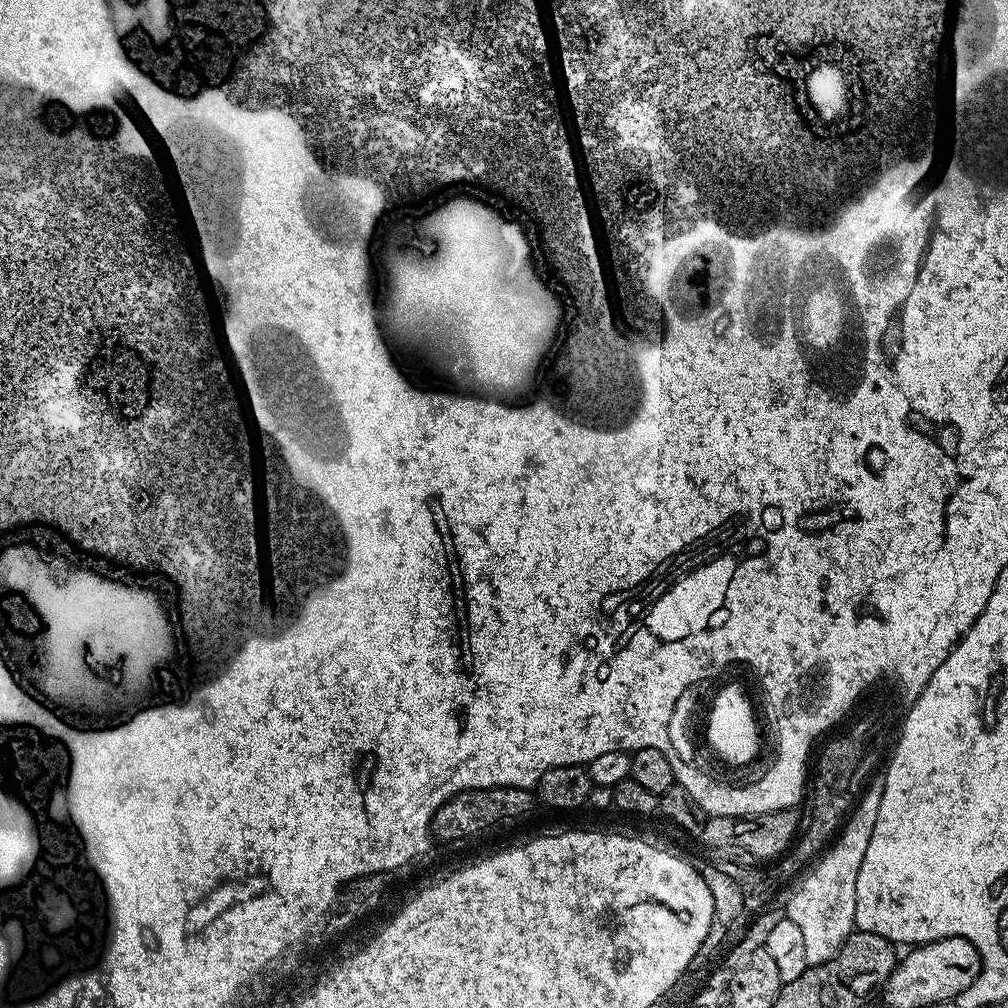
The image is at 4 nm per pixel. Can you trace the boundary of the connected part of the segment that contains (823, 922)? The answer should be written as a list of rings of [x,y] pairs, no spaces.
[[[883,783],[870,784],[851,809],[850,815],[843,821],[830,847],[803,873],[800,881],[804,881],[801,882],[800,889],[789,898],[788,904],[786,903],[786,918],[794,922],[798,930],[802,930],[809,961],[833,960],[846,938],[856,928],[854,906],[858,870],[862,870],[862,858],[866,858],[866,846],[870,846],[874,822],[878,822],[878,806],[882,802],[884,789]]]

